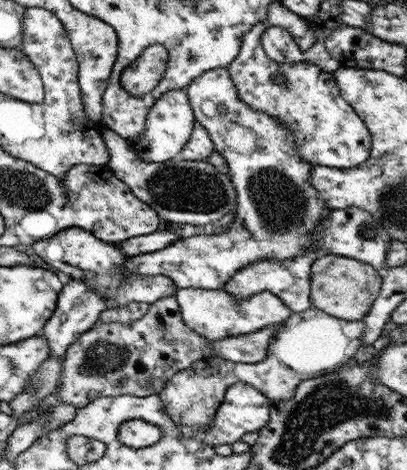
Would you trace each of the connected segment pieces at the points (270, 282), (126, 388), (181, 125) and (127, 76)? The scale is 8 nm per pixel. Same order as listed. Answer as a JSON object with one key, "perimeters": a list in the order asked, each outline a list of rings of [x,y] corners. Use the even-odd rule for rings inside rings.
{"perimeters":[[[[306,251],[296,257],[288,257],[282,261],[276,259],[258,259],[256,263],[248,264],[236,271],[234,278],[227,283],[224,291],[234,295],[236,299],[242,300],[246,297],[252,297],[256,293],[268,291],[279,296],[292,309],[294,315],[302,311],[310,310],[314,306],[311,300],[311,269],[315,264],[316,258],[322,254],[316,251]]],[[[176,296],[164,297],[151,304],[148,311],[140,320],[122,324],[122,322],[112,322],[106,324],[99,321],[94,327],[80,335],[80,338],[70,344],[62,361],[62,372],[60,374],[58,392],[58,404],[70,404],[75,409],[84,408],[90,402],[90,394],[100,394],[101,397],[111,397],[118,395],[130,395],[145,397],[159,395],[164,386],[168,384],[177,372],[183,371],[199,360],[206,360],[212,356],[219,356],[212,350],[212,344],[207,337],[200,336],[188,328],[183,320],[179,308],[179,301]]],[[[186,88],[164,93],[147,115],[146,132],[132,143],[137,158],[146,163],[166,163],[168,160],[176,159],[179,152],[190,142],[196,119]]],[[[161,44],[145,48],[130,66],[122,70],[122,87],[133,96],[143,98],[152,92],[164,76],[169,60],[168,49]]]]}

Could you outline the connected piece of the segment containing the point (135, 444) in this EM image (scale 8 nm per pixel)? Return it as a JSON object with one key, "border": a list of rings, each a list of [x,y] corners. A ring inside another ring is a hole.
{"border":[[[142,419],[126,420],[118,428],[118,439],[132,448],[151,447],[164,438],[164,430],[154,422]]]}

